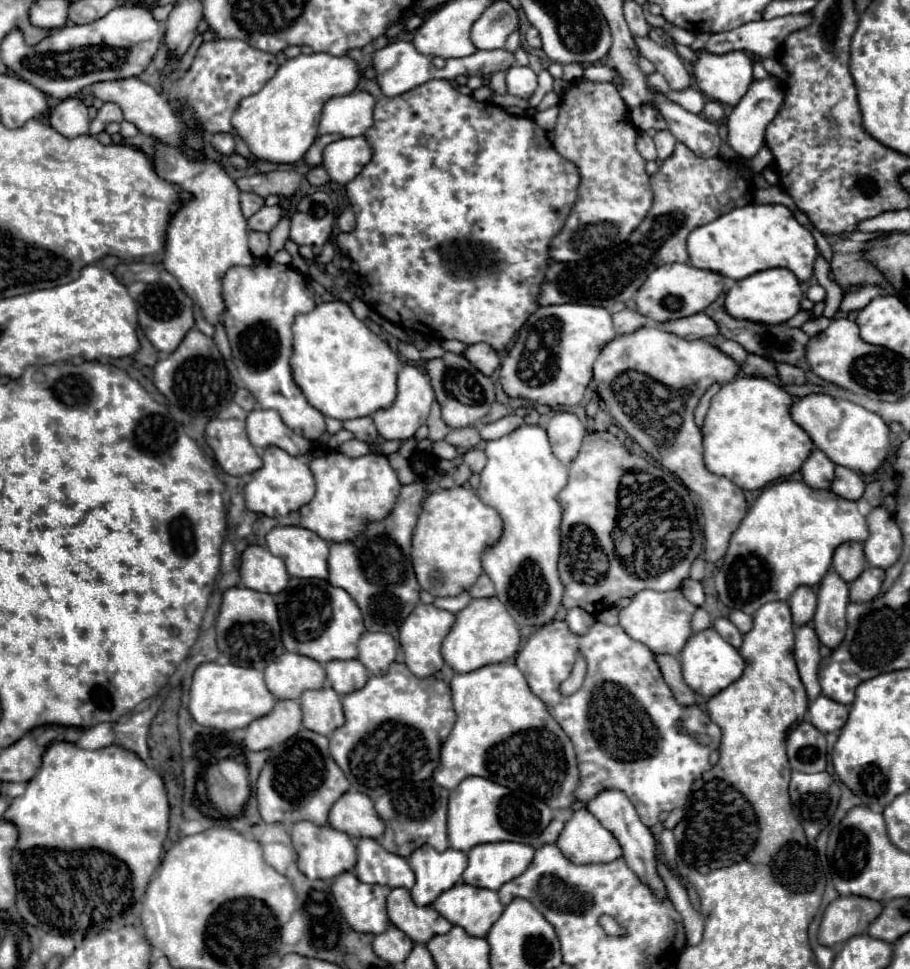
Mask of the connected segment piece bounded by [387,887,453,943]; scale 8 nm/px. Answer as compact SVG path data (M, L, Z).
M391 889L387 895L387 915L389 921L403 929L407 937L411 937L415 943L427 943L431 937L439 933L447 933L453 925L441 917L431 905L417 907L409 895L407 889Z

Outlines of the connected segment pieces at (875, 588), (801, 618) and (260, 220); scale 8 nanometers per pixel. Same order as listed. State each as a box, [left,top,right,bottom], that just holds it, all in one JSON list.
[[849,567,885,603],[789,585,817,625],[247,207,283,231]]

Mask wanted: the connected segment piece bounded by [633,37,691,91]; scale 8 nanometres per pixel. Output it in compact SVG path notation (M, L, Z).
M633 37L639 53L647 57L655 69L667 79L669 87L675 91L687 89L691 83L691 73L687 65L681 61L681 57L671 49L655 43L651 37Z

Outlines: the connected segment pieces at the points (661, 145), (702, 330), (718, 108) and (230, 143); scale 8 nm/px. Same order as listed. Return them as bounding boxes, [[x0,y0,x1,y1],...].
[[655,130,676,161],[659,313,715,339],[703,101,725,121],[211,133,235,155]]

